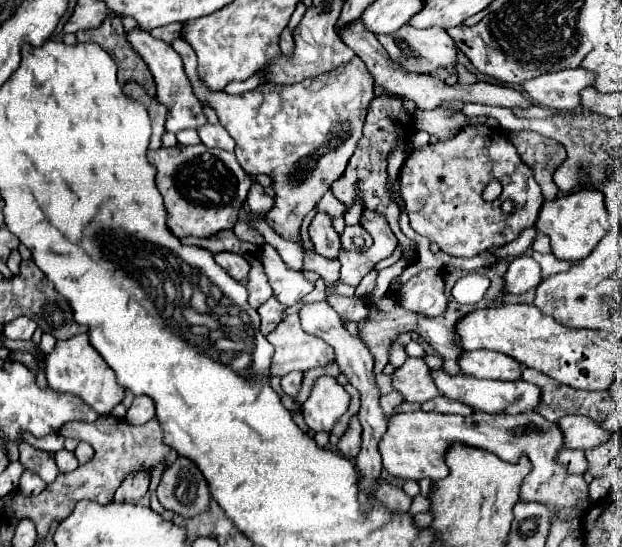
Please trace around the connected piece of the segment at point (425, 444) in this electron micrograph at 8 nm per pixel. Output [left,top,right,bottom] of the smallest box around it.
[379,410,589,510]

